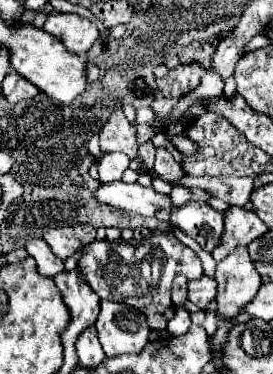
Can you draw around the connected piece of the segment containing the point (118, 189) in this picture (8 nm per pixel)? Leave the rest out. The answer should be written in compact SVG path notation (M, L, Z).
M115 181L101 185L95 191L95 197L105 205L113 205L129 213L139 213L143 217L155 217L155 213L161 209L173 209L169 195L161 195L153 187L143 187L139 183L129 185Z

